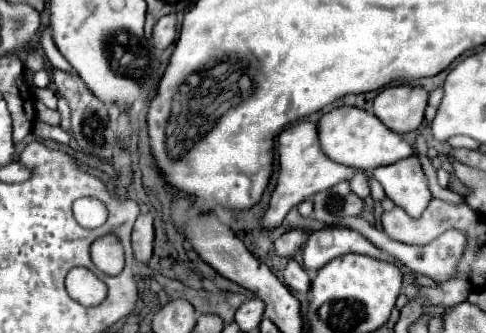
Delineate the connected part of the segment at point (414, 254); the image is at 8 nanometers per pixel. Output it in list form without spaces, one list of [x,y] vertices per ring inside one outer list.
[[[351,217],[351,219],[341,219],[339,221],[339,225],[347,225],[347,227],[353,227],[355,231],[359,231],[359,233],[363,233],[375,247],[379,247],[381,251],[385,251],[387,255],[391,255],[391,257],[395,257],[395,259],[399,259],[401,263],[405,263],[411,271],[417,271],[417,273],[423,273],[423,275],[429,275],[431,279],[435,279],[435,281],[441,281],[441,279],[445,279],[447,275],[451,275],[453,273],[453,269],[455,269],[455,263],[459,261],[459,255],[463,253],[463,243],[465,243],[465,239],[463,239],[463,235],[459,233],[459,231],[447,231],[447,233],[443,233],[441,237],[437,237],[431,245],[425,245],[425,247],[411,247],[411,245],[403,245],[403,243],[395,243],[393,239],[389,239],[383,231],[379,231],[377,227],[373,227],[373,225],[369,225],[365,219],[361,219],[361,217]]]

